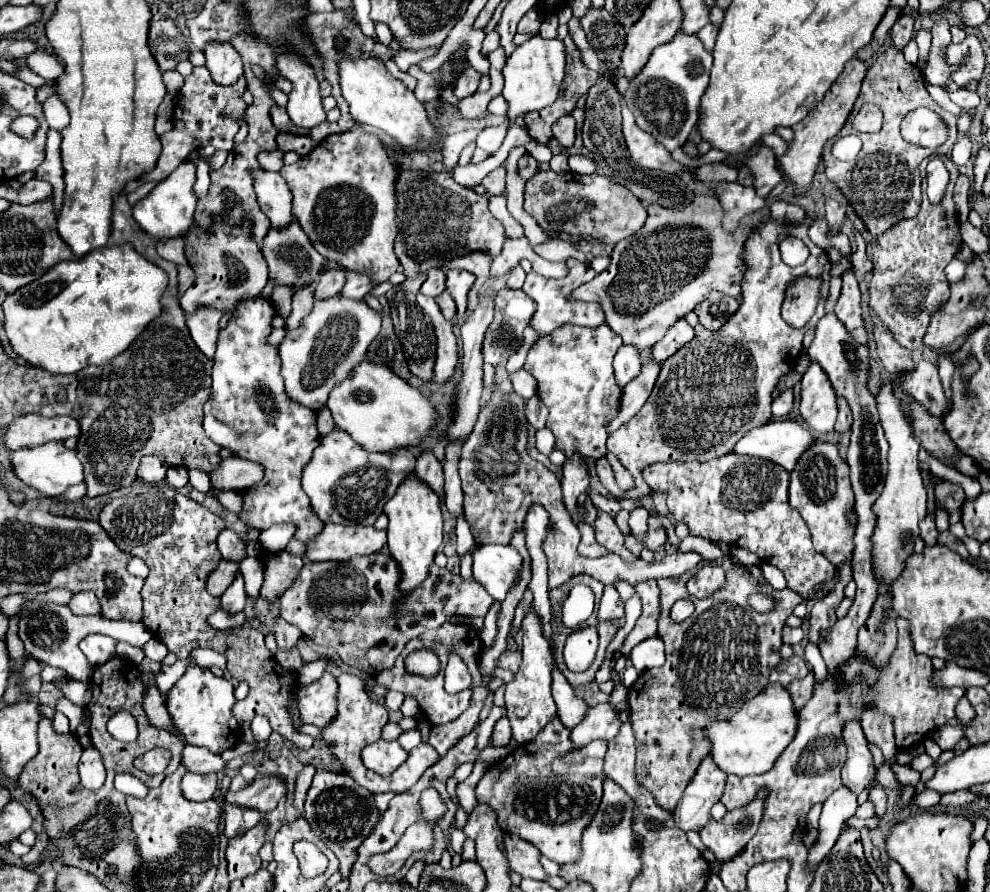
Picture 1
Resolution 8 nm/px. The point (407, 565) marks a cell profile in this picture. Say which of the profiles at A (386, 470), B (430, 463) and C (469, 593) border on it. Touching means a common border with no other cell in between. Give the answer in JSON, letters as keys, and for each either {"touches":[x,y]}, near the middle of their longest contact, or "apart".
{"A":{"touches":[396,491]},"B":{"touches":[428,487]},"C":{"touches":[399,582]}}

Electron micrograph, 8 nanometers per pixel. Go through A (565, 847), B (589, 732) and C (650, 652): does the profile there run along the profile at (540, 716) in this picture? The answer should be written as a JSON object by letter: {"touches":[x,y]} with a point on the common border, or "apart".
{"A":{"touches":[532,740]},"B":"apart","C":"apart"}

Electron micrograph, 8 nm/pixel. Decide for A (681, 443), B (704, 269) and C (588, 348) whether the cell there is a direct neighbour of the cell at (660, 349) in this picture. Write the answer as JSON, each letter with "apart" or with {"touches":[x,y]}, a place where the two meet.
{"A":{"touches":[681,346]},"B":{"touches":[668,329]},"C":"apart"}

